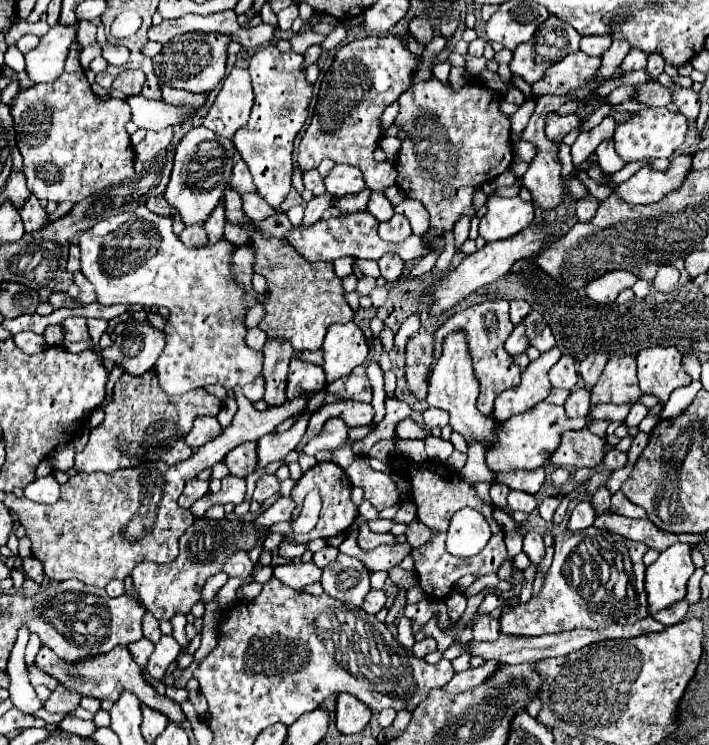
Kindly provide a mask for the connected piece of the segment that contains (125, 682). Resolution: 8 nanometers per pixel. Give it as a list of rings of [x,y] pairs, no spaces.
[[[44,645],[44,647],[40,647],[40,651],[36,655],[36,667],[42,669],[44,673],[48,673],[50,677],[54,677],[62,687],[66,687],[68,691],[74,691],[74,693],[80,693],[80,695],[86,695],[86,697],[94,697],[94,699],[100,699],[100,701],[104,701],[104,699],[114,701],[114,699],[118,699],[118,695],[124,689],[128,689],[144,705],[162,711],[170,721],[182,721],[186,717],[178,703],[170,701],[168,697],[160,697],[154,691],[154,687],[144,681],[142,669],[134,663],[134,659],[132,659],[132,655],[128,653],[126,647],[114,647],[112,651],[108,651],[104,655],[90,655],[90,657],[84,657],[80,661],[66,663],[66,659],[58,659],[58,655],[54,655],[54,651],[48,645]]]

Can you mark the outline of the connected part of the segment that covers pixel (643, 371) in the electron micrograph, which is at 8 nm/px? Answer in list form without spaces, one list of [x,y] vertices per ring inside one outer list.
[[[646,347],[638,353],[638,379],[640,379],[640,389],[642,393],[648,395],[656,395],[659,402],[665,405],[669,399],[670,393],[680,387],[680,385],[688,385],[690,377],[682,371],[680,367],[680,359],[682,353],[678,353],[676,347]]]

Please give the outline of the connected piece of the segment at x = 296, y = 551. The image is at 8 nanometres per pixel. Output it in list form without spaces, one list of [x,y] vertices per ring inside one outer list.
[[[282,542],[278,547],[278,555],[284,558],[301,557],[305,550],[306,550],[305,545]]]

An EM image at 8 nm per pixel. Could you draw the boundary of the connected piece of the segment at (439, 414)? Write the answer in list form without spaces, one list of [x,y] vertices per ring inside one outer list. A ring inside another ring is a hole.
[[[426,409],[422,413],[422,417],[428,427],[446,427],[448,425],[448,415],[442,409]]]

